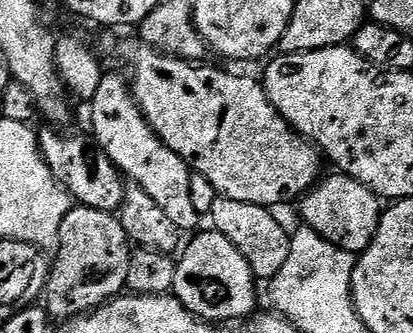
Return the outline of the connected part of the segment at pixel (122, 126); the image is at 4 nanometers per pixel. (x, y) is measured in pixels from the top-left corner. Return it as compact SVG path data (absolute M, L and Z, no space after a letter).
M103 75L101 86L97 86L97 94L90 100L89 108L90 131L99 149L109 154L111 161L130 183L139 184L141 190L145 190L145 194L149 194L149 198L153 198L153 202L165 210L165 215L179 227L180 233L194 233L200 225L199 208L195 205L198 204L197 197L189 190L192 171L153 131L131 93L130 83L119 76Z

